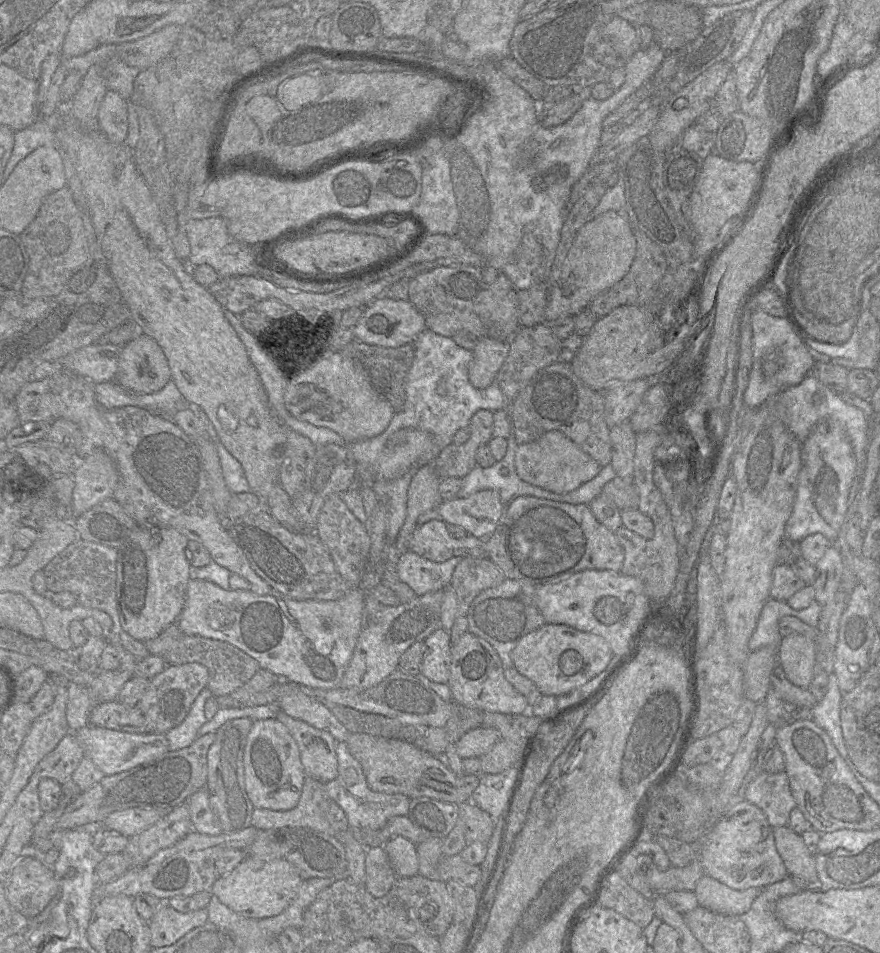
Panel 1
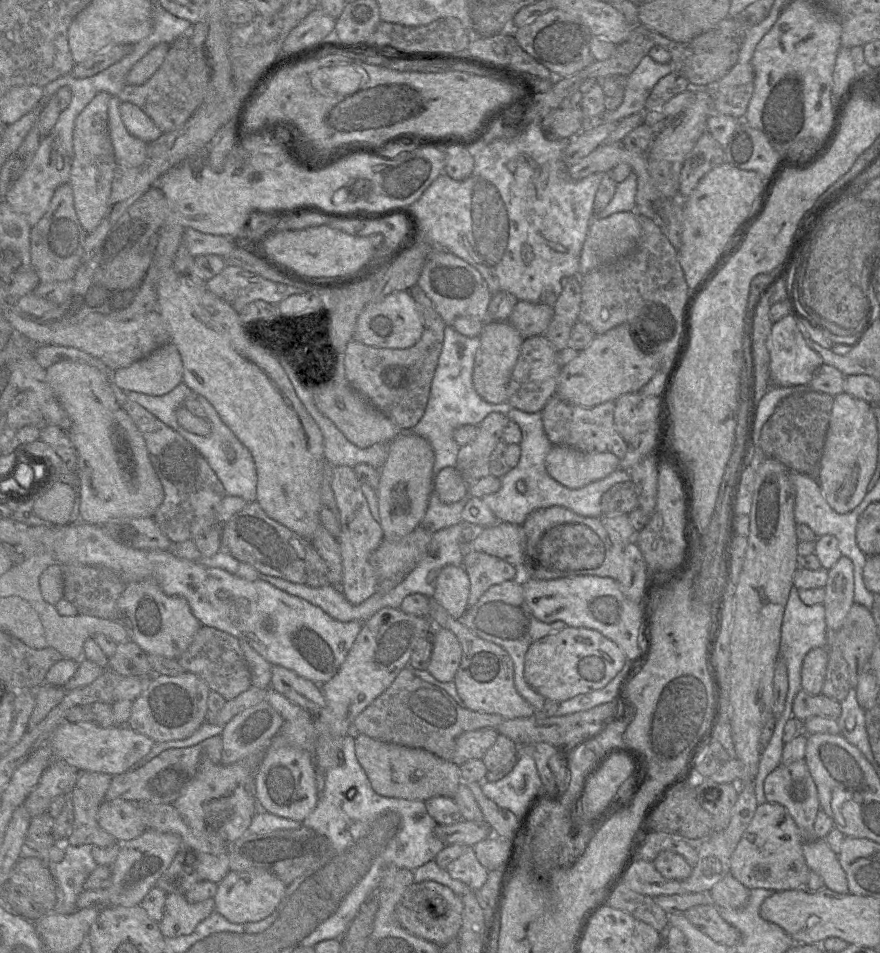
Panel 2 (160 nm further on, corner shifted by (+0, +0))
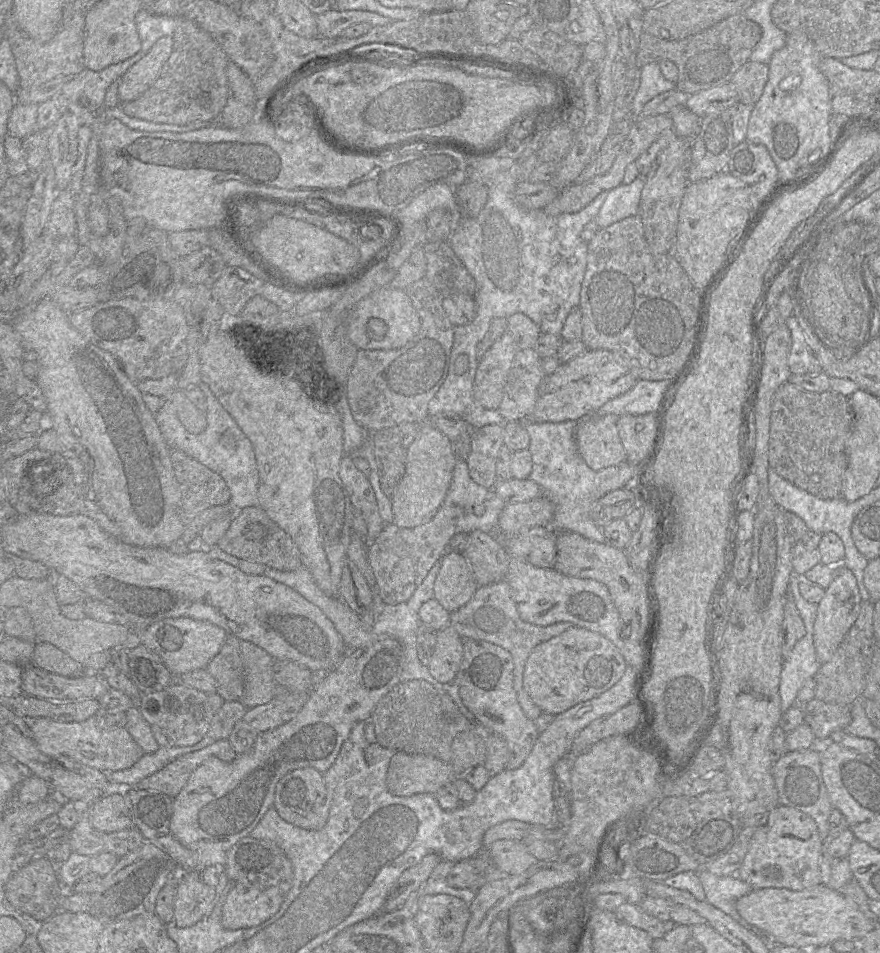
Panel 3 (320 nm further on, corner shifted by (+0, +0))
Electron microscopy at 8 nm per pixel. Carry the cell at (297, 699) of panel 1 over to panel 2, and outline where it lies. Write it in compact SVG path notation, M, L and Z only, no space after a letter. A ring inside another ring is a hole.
M272 665L271 670L270 688L311 714L316 714L323 709L325 698L321 685L282 666Z

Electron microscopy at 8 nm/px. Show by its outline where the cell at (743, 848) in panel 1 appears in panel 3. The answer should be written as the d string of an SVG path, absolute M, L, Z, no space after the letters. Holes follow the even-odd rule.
M778 805L768 815L767 823L754 829L749 849L736 876L753 889L780 888L801 891L821 885L820 864L825 848L815 821L807 814L783 805Z

